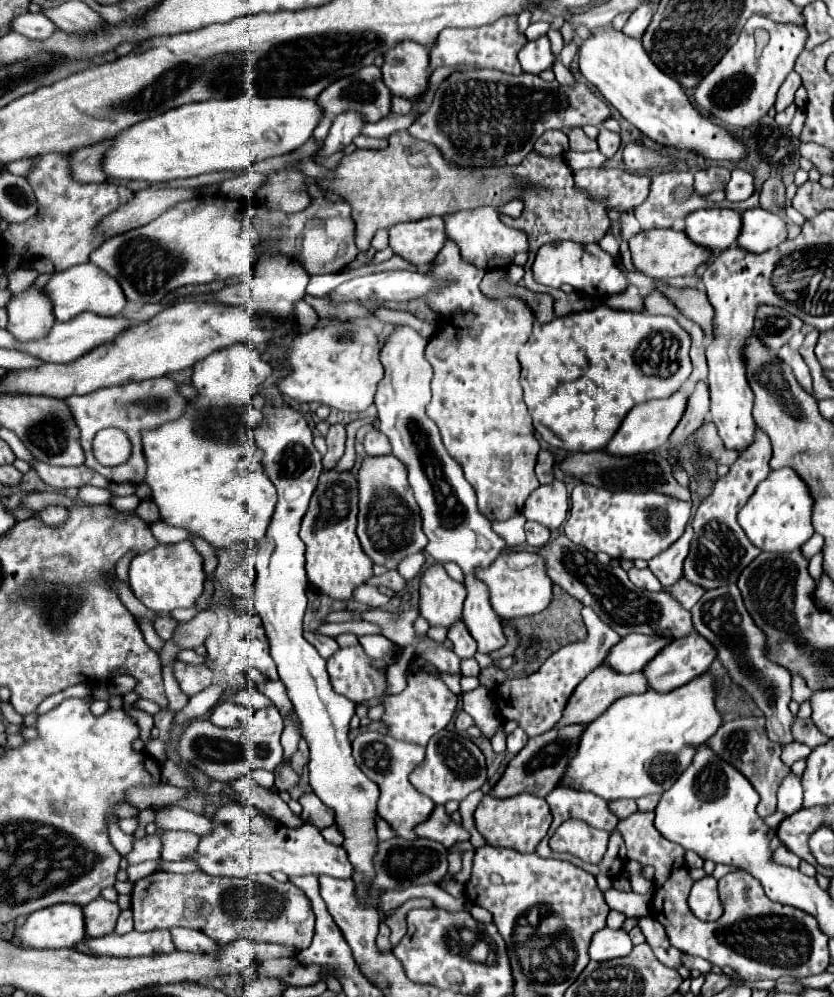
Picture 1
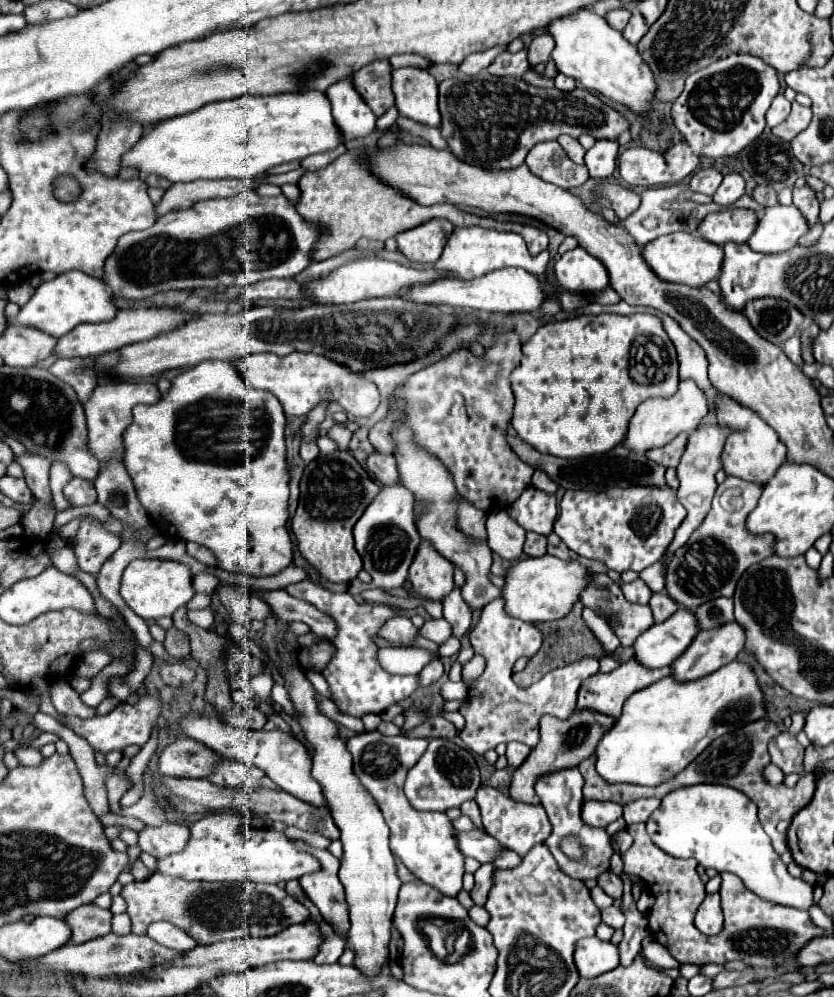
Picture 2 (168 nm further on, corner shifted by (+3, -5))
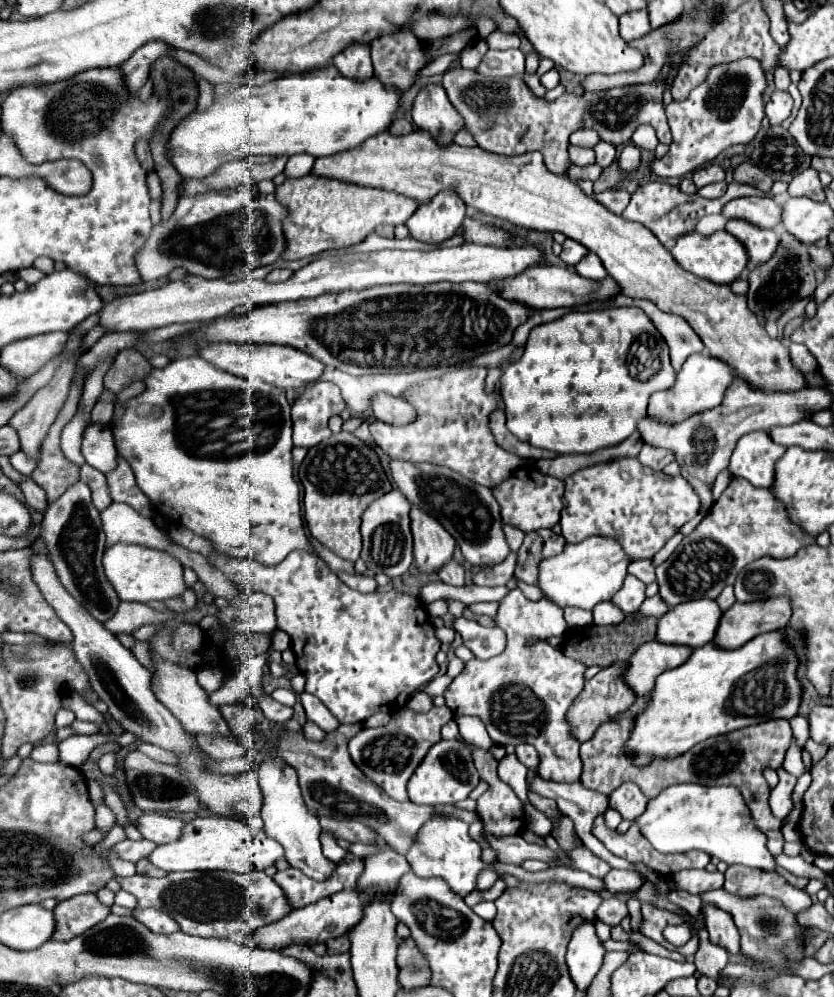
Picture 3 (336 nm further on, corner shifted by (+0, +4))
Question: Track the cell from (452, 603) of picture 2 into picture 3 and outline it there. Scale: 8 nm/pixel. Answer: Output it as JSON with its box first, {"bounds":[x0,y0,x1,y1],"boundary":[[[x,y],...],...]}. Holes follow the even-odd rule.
{"bounds":[437,559,465,587],"boundary":[[[449,559],[449,561],[437,571],[437,575],[439,575],[439,579],[441,579],[443,583],[455,585],[455,587],[465,585],[465,571],[463,571],[461,563],[455,561],[455,559]]]}

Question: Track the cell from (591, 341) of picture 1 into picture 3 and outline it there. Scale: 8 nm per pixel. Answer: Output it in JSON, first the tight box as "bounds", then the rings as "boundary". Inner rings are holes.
{"bounds":[501,307,675,455],"boundary":[[[611,307],[611,309],[603,309],[603,311],[567,313],[561,319],[555,319],[551,323],[543,323],[543,325],[533,327],[531,333],[529,333],[529,339],[525,343],[525,351],[523,351],[521,359],[515,361],[513,365],[509,365],[503,371],[503,375],[501,375],[501,397],[503,397],[503,403],[505,403],[507,429],[519,441],[527,441],[533,447],[547,449],[547,451],[553,451],[553,453],[559,453],[559,455],[565,455],[565,453],[593,453],[593,451],[603,449],[603,447],[619,445],[623,439],[627,439],[635,431],[637,421],[647,415],[647,403],[649,403],[651,393],[671,387],[673,381],[675,381],[675,371],[671,369],[667,343],[663,341],[663,337],[659,337],[659,331],[655,331],[649,317],[641,309],[633,309],[633,307],[617,307],[615,309],[615,307]]]}

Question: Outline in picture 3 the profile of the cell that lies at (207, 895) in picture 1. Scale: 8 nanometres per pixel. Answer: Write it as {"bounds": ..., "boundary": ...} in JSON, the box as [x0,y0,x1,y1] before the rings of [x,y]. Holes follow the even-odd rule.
{"bounds":[115,871,291,937],"boundary":[[[211,871],[211,873],[169,873],[163,879],[153,879],[147,875],[115,877],[123,891],[137,897],[137,907],[153,907],[165,911],[173,917],[181,931],[199,937],[229,937],[233,933],[253,933],[259,927],[279,921],[291,907],[287,907],[287,897],[275,885],[275,881],[263,871],[251,873],[231,873],[231,871]]]}

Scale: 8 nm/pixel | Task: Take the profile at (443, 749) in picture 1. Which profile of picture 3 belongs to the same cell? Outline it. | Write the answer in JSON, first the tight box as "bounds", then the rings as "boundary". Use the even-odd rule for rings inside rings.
{"bounds":[407,741,479,805],"boundary":[[[439,741],[435,743],[421,765],[415,769],[413,777],[407,783],[407,795],[417,805],[439,805],[439,803],[457,803],[465,799],[479,783],[477,769],[473,765],[467,747],[461,741]]]}

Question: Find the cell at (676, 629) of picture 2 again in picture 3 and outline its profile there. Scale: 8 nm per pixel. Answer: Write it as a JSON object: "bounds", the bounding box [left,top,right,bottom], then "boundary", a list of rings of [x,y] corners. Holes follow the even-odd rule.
{"bounds":[657,597,723,647],"boundary":[[[707,597],[697,601],[687,601],[667,611],[657,625],[657,639],[663,643],[701,647],[709,643],[719,627],[723,611],[717,601]]]}

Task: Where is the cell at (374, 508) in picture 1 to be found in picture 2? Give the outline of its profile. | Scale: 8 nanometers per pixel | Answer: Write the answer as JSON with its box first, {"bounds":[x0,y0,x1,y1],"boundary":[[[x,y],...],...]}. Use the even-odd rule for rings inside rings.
{"bounds":[354,484,422,590],"boundary":[[[402,484],[382,486],[354,526],[356,550],[364,562],[364,570],[372,576],[372,584],[378,588],[394,590],[402,588],[406,582],[408,568],[422,542],[416,530],[416,516],[412,506],[414,506],[412,492],[406,490]]]}

